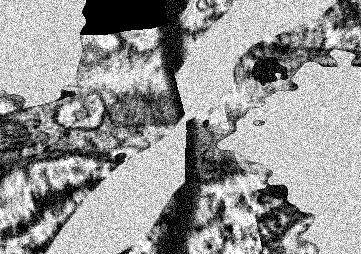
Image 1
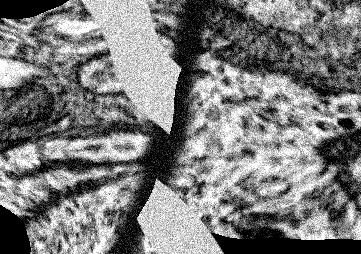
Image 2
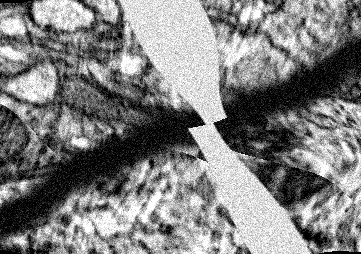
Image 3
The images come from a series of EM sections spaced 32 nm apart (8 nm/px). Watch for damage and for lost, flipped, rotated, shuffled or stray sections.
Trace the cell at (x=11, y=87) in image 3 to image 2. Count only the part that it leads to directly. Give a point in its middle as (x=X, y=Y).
(x=107, y=74)

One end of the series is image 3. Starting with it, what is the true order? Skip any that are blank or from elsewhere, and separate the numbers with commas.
3, 1, 2

